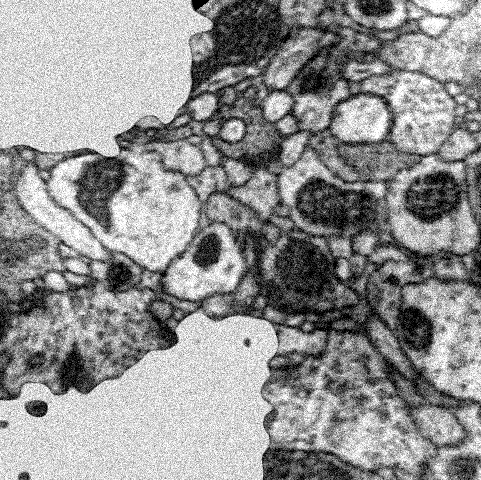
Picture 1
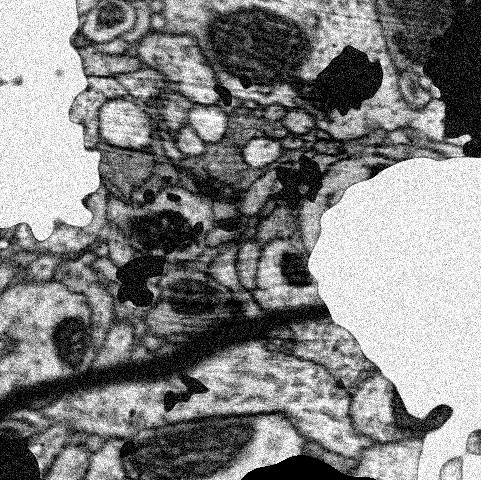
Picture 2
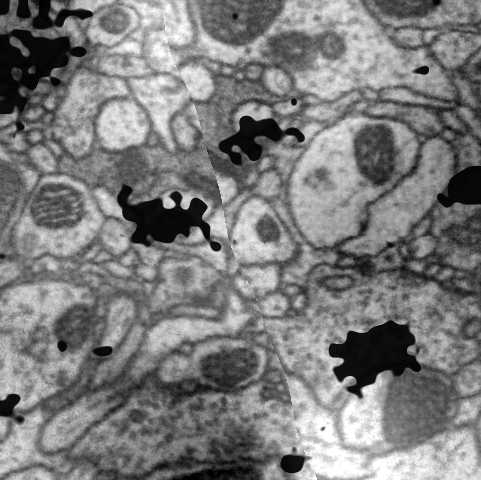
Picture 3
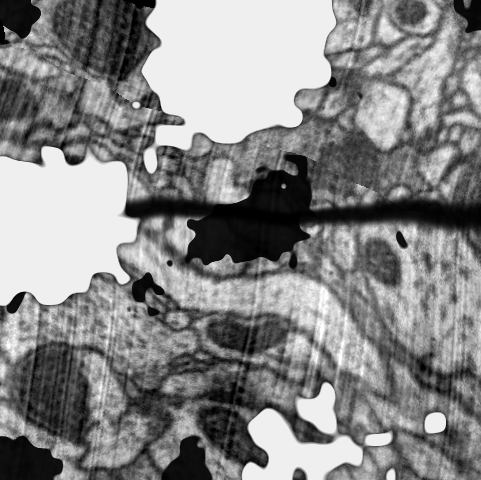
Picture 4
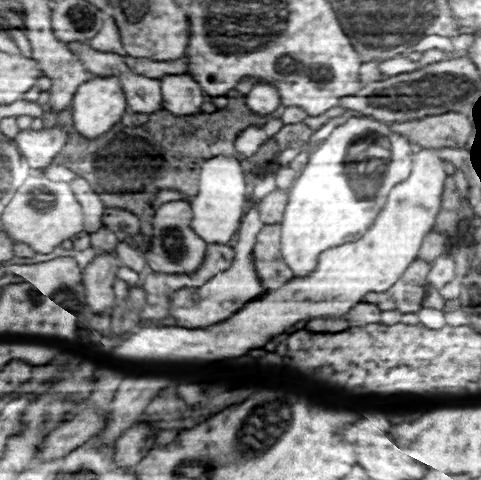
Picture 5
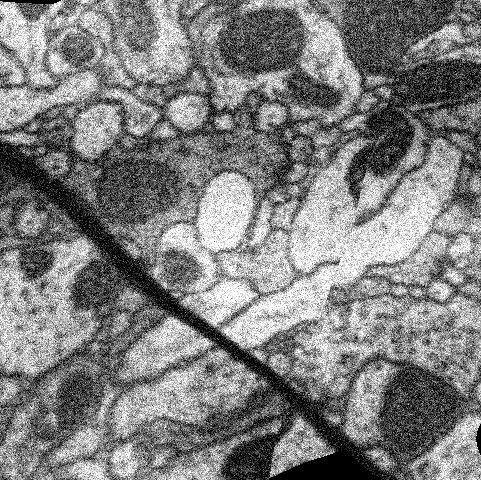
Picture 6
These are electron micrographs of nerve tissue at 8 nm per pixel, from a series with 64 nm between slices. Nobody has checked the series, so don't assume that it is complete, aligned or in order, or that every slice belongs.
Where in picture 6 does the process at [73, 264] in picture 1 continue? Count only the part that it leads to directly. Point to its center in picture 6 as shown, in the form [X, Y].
[462, 246]

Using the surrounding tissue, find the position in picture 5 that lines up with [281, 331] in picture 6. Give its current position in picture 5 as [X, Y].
[275, 333]

